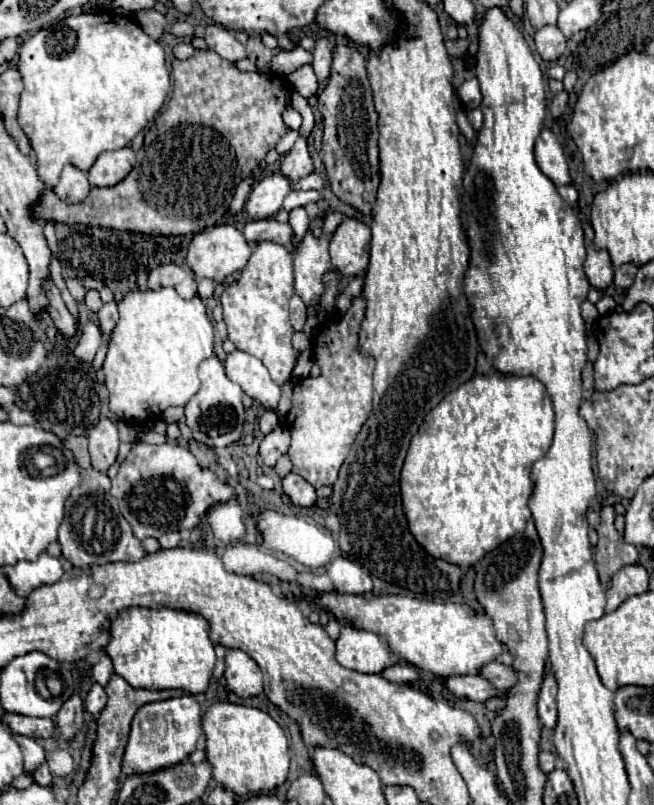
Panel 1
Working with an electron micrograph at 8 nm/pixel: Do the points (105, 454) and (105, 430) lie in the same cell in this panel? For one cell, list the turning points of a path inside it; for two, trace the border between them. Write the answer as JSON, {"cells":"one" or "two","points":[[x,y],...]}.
{"cells":"one","points":[[107,442]]}

